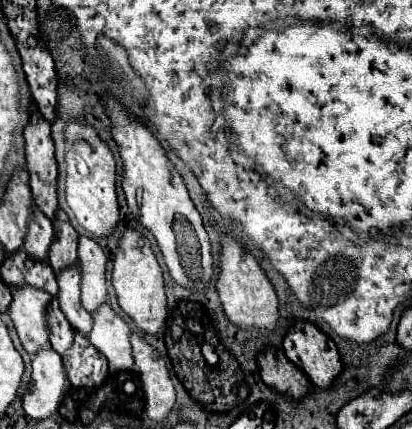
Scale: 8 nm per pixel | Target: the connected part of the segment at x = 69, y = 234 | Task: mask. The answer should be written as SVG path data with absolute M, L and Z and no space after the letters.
M59 209L55 213L53 229L55 229L55 237L49 247L47 261L55 269L55 273L59 273L63 267L77 265L77 237L79 235L73 229L73 225L63 209Z

